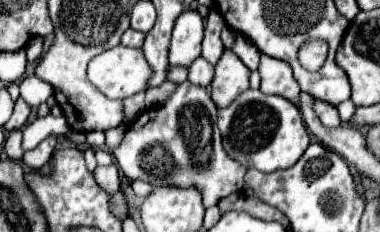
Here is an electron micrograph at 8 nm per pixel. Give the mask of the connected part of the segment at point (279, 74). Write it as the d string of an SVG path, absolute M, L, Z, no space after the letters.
M261 54L259 74L261 74L261 92L263 94L277 94L277 96L289 98L289 102L293 102L293 104L299 102L301 88L297 86L297 80L293 78L291 66L287 62Z

